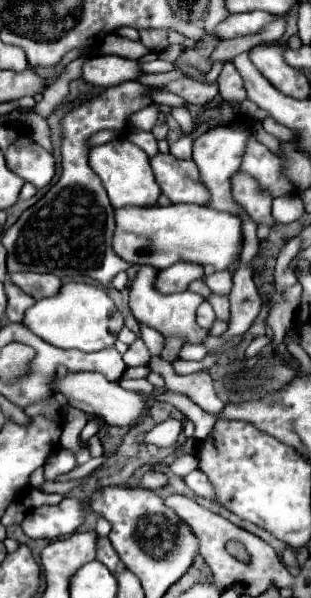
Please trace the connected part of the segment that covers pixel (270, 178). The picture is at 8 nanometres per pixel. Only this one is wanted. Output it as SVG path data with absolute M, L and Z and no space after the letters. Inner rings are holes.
M256 138L248 140L248 148L240 166L242 172L256 178L266 192L276 196L286 196L292 192L290 182L280 172L280 160L276 154L272 154L264 144L260 144Z

